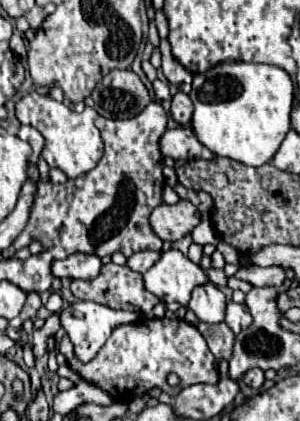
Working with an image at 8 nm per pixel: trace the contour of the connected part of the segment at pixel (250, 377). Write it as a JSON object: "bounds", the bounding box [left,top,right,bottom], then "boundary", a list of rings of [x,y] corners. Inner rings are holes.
{"bounds":[244,367,264,389],"boundary":[[[258,367],[250,369],[250,371],[244,375],[244,383],[250,385],[252,389],[258,389],[258,387],[264,383],[264,371],[258,369]]]}

